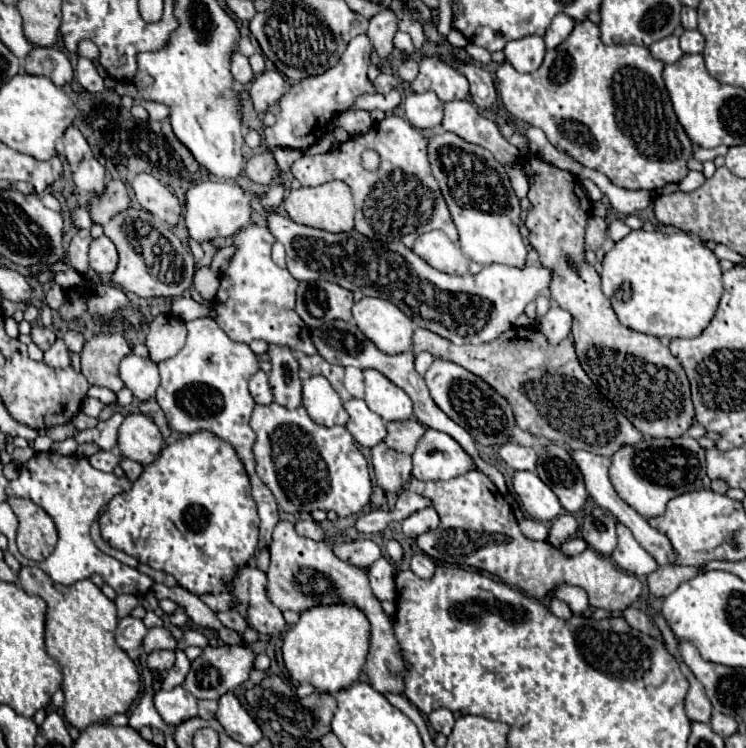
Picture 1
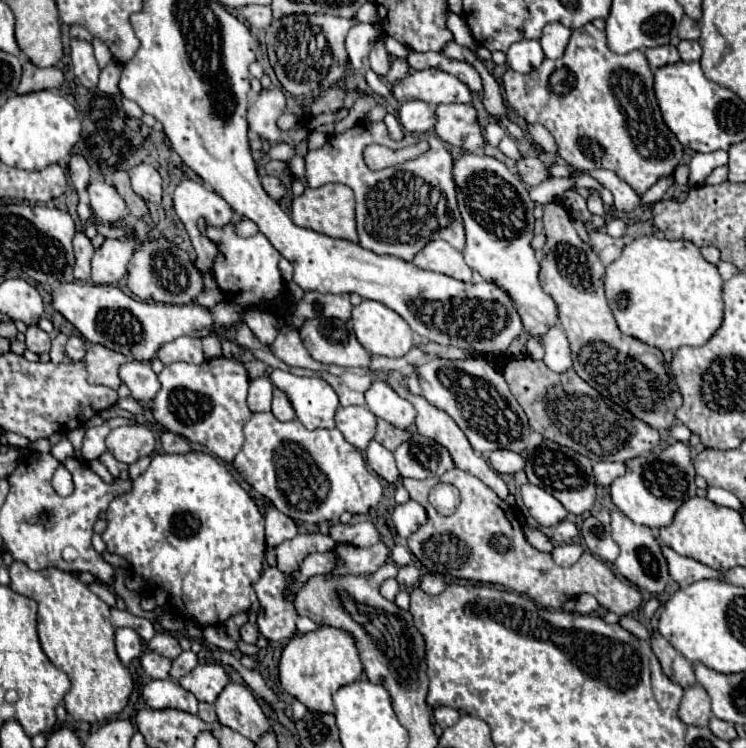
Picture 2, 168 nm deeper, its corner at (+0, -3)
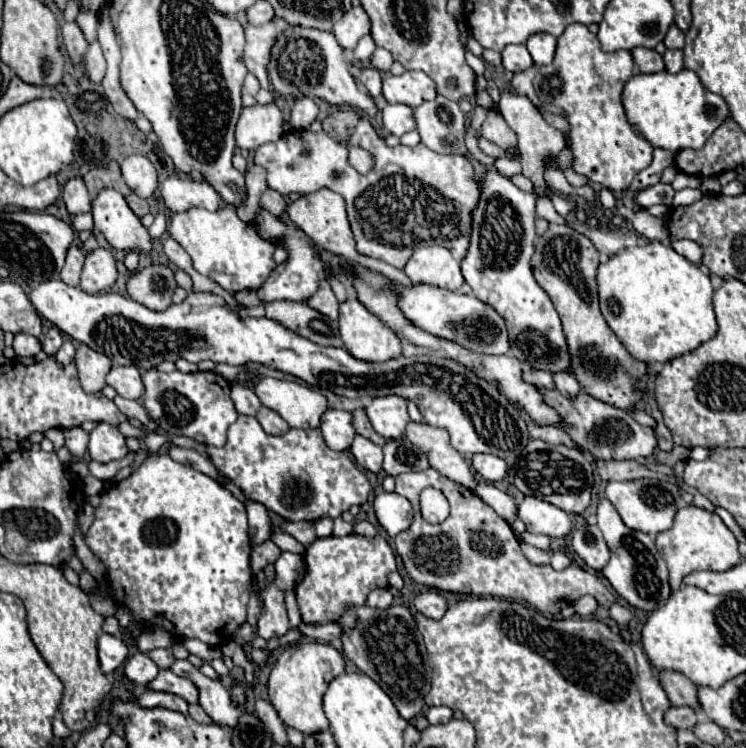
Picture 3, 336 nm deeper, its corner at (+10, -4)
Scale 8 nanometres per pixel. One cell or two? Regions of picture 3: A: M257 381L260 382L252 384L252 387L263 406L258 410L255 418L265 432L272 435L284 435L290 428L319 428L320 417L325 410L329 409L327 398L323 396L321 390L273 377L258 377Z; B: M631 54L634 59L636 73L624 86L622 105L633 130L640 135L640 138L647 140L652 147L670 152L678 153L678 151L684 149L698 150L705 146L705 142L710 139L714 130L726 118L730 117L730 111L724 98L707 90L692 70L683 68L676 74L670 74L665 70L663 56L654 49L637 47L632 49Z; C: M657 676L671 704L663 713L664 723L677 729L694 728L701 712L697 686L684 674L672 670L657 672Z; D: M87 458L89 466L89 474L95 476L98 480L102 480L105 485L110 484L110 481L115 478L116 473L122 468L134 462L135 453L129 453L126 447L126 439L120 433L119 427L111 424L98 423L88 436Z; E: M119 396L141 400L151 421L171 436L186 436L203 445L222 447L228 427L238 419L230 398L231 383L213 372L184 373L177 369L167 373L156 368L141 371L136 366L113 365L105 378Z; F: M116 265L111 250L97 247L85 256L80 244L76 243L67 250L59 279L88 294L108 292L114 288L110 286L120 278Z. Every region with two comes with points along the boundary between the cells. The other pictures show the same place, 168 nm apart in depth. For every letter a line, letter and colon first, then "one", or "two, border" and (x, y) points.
A: two, border (263, 405), (273, 409), (290, 427)
B: two, border (664, 69), (651, 73), (636, 72)
C: two, border (671, 706), (685, 705), (691, 707), (698, 714)
D: two, border (129, 454), (106, 463), (88, 460)
E: two, border (142, 372), (140, 377), (144, 390), (140, 399)
F: two, border (85, 256), (80, 272), (79, 286)

